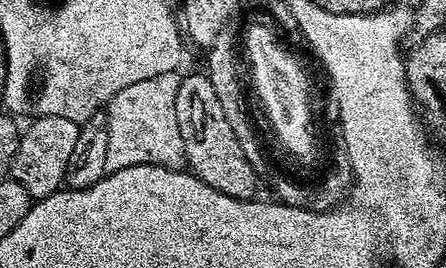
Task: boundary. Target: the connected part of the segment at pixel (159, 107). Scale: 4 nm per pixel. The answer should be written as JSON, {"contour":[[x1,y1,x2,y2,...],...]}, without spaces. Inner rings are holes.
{"contour":[[179,71,157,74,155,78,134,82,134,86,126,86,126,90,118,90,118,94,114,94,112,101,106,105,110,126,110,139,106,141,106,173,136,168,139,164,153,164,177,170,185,167,182,130,178,130,178,114,174,114,174,98,178,96,181,79]]}

